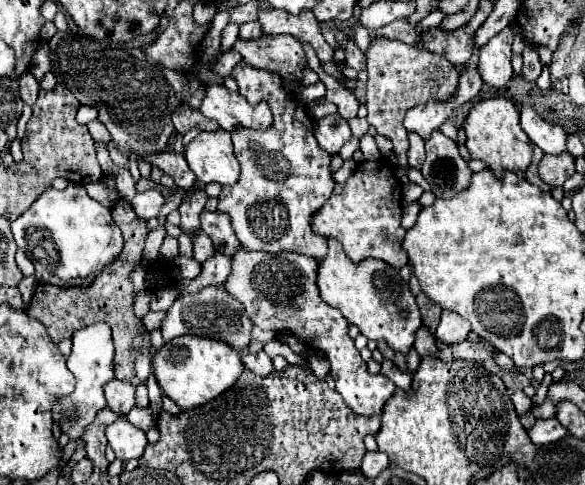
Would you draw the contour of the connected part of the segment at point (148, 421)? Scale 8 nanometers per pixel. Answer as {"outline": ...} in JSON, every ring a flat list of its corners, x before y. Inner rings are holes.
{"outline":[[132,408,130,410,130,414,128,414,128,420,136,426,136,428,140,428,140,430,148,430,150,426,156,426,156,414,150,410,150,408]]}

